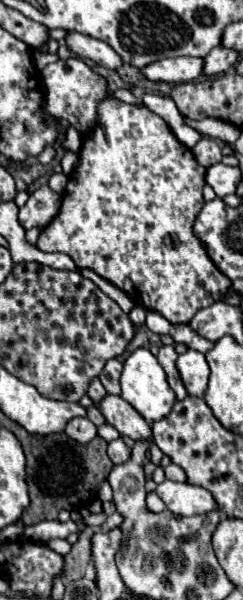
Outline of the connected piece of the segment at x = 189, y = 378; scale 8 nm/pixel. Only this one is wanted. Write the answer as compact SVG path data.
M188 349L186 353L178 355L176 367L180 371L180 377L182 377L186 391L194 397L204 397L206 387L208 387L208 375L210 375L210 369L208 369L204 355L200 351Z

